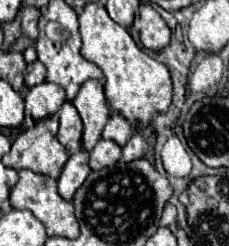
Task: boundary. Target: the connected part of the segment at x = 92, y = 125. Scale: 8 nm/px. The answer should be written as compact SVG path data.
M88 80L82 84L78 96L72 102L82 118L82 150L92 150L102 138L102 128L110 118L110 108L104 98L104 86L100 80Z

